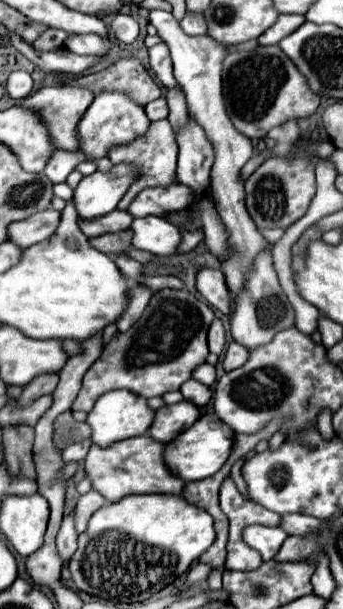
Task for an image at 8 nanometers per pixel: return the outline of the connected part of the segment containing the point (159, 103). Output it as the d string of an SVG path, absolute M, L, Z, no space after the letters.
M159 97L159 99L151 101L151 103L147 103L147 105L145 105L145 113L147 113L147 117L149 117L151 121L167 119L167 115L169 115L169 107L167 107L165 97Z

